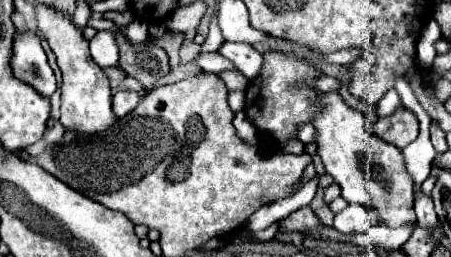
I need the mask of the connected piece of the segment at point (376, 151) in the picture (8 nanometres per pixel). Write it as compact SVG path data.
M328 91L316 97L316 103L322 105L320 111L314 113L312 117L312 125L316 129L316 145L318 145L318 155L324 163L324 169L328 175L334 177L334 181L340 185L342 189L342 197L348 203L360 203L372 211L376 211L378 219L388 225L388 227L404 227L416 225L416 213L414 213L414 195L412 195L412 177L408 175L406 167L404 167L404 157L400 153L400 149L392 147L390 143L384 143L382 139L376 139L374 135L368 135L368 127L366 127L366 119L360 111L350 109L342 97L336 91Z

